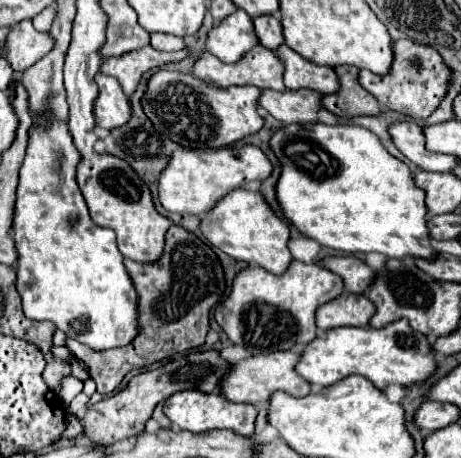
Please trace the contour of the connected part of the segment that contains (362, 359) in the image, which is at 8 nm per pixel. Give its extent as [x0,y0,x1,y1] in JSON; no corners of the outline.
[295,318,437,390]

